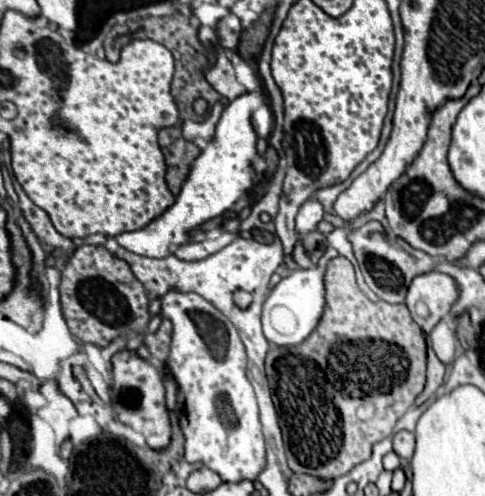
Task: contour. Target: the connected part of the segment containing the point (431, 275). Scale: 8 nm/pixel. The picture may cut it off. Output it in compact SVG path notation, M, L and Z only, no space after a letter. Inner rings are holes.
M432 270L428 274L420 274L412 280L408 288L408 310L412 318L426 326L424 332L430 334L432 326L448 316L450 308L458 300L460 290L452 276Z

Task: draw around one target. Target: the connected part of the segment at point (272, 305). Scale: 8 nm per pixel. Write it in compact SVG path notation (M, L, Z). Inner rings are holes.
M328 248L322 260L312 266L310 270L294 270L290 276L282 278L278 286L268 294L264 308L262 308L262 328L264 336L274 346L296 346L302 344L308 334L316 328L322 308L324 308L324 270L326 262L334 258L338 252L334 248Z

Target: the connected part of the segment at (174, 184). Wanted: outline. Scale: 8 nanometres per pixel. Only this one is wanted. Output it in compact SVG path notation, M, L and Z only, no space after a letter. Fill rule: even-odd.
M180 122L172 128L160 128L158 138L160 138L160 148L164 152L166 166L168 166L166 182L172 190L172 194L178 196L178 192L190 172L192 162L200 156L200 148L182 138Z

